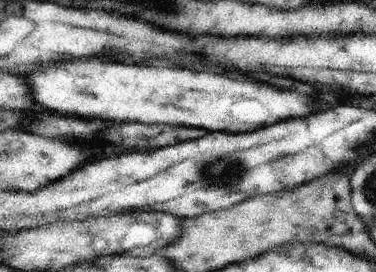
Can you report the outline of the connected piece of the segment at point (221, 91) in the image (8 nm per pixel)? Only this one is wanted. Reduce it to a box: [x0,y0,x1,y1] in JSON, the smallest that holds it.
[31,59,317,133]

